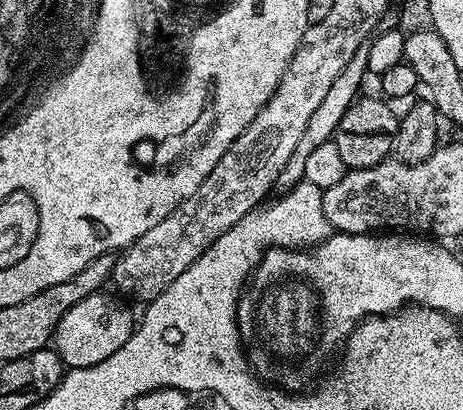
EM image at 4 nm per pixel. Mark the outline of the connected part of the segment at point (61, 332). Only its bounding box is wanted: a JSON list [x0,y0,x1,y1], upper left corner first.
[52,291,136,368]

